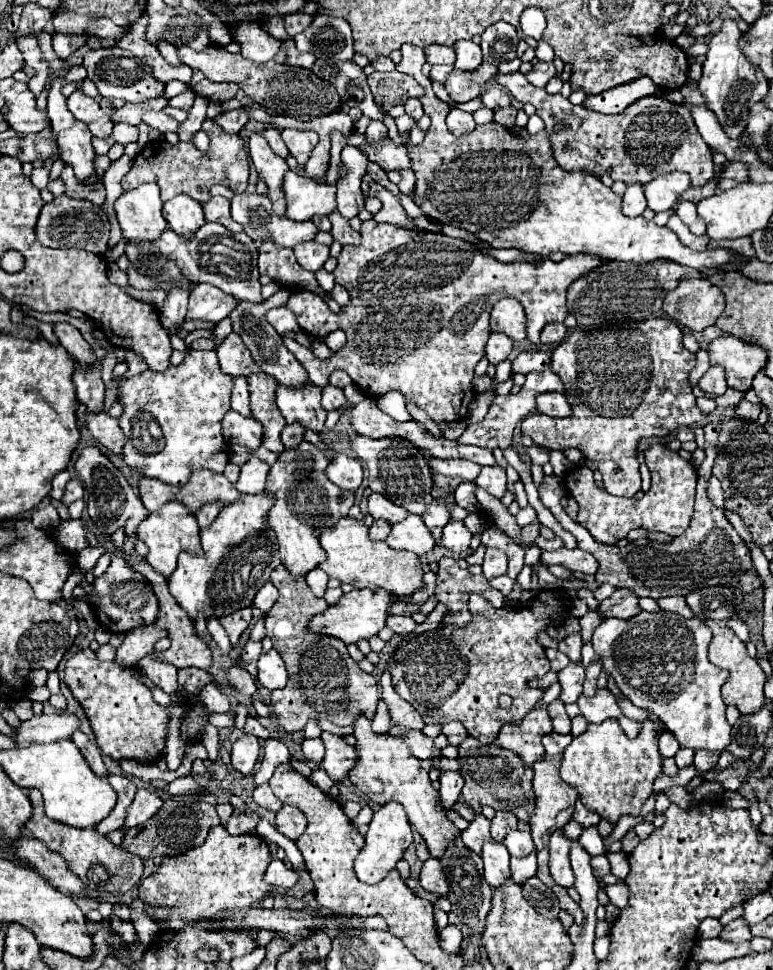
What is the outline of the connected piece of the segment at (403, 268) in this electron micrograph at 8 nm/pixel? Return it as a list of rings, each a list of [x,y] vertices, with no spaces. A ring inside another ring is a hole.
[[[364,221],[360,227],[362,245],[360,247],[342,247],[338,255],[338,267],[334,271],[336,281],[342,283],[350,293],[350,303],[342,307],[340,313],[316,311],[316,307],[304,307],[304,291],[292,293],[286,307],[294,311],[298,325],[312,337],[326,337],[328,333],[342,329],[348,337],[348,343],[342,351],[332,353],[328,359],[318,359],[310,349],[302,345],[288,345],[296,359],[306,367],[310,379],[318,385],[326,385],[326,377],[342,369],[352,381],[368,395],[382,397],[392,389],[400,389],[406,401],[414,401],[422,407],[434,423],[440,421],[462,421],[468,413],[468,405],[474,399],[474,367],[484,357],[484,345],[488,339],[488,319],[490,309],[504,295],[518,299],[528,317],[528,339],[534,345],[540,345],[540,331],[550,321],[566,319],[566,293],[574,281],[590,271],[598,269],[606,259],[598,255],[568,255],[560,263],[550,261],[548,257],[538,259],[518,259],[512,263],[500,263],[480,251],[468,249],[466,241],[452,239],[442,233],[424,233],[424,231],[404,231],[390,223]]]

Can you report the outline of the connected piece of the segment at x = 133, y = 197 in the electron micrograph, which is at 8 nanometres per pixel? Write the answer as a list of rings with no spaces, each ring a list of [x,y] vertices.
[[[146,183],[122,193],[116,201],[116,217],[126,239],[158,239],[166,229],[158,185]]]

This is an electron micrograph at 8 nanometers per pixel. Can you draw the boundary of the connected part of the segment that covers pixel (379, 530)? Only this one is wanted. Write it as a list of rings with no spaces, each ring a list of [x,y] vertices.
[[[374,521],[374,525],[370,527],[370,539],[372,541],[384,541],[388,535],[390,535],[390,523],[386,523],[386,521]]]

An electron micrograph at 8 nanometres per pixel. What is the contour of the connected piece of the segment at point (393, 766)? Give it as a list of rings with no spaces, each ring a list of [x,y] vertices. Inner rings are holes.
[[[358,717],[354,721],[354,737],[356,737],[356,751],[358,751],[358,763],[356,767],[350,771],[350,781],[354,787],[358,787],[364,795],[368,795],[370,799],[374,799],[374,803],[378,805],[386,805],[390,801],[398,801],[406,815],[408,821],[418,829],[418,833],[422,835],[422,839],[428,845],[430,857],[424,861],[422,871],[420,871],[420,883],[416,879],[406,879],[406,885],[420,898],[428,899],[432,903],[436,903],[440,899],[440,895],[444,897],[448,893],[448,883],[446,883],[446,875],[444,869],[440,865],[438,859],[442,859],[444,851],[456,843],[456,837],[460,837],[460,831],[448,821],[446,813],[438,809],[436,801],[438,801],[438,791],[432,787],[428,773],[424,769],[420,769],[420,759],[416,759],[408,745],[400,739],[392,739],[390,735],[374,735],[370,729],[370,721],[366,717]],[[374,783],[380,783],[380,787],[374,791]],[[424,887],[426,891],[432,891],[433,894],[423,894]],[[440,893],[440,895],[438,894]]]

